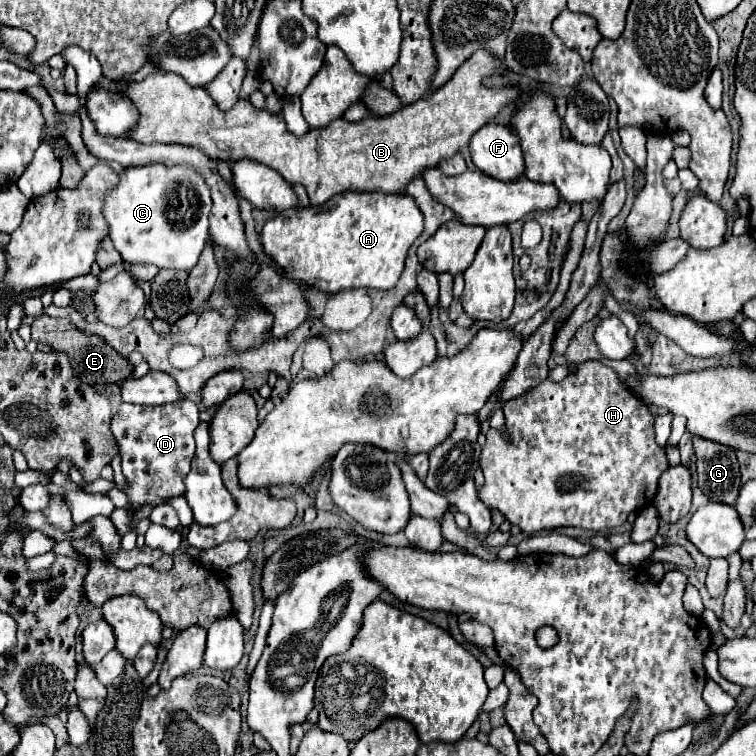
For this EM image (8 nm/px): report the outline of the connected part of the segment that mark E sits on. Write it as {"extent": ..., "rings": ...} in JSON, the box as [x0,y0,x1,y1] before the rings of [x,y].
{"extent":[31,314,133,388],"rings":[[[47,314],[37,316],[33,320],[33,324],[31,324],[31,338],[35,342],[43,342],[43,344],[51,346],[57,352],[65,352],[69,356],[69,360],[71,360],[71,368],[73,368],[75,376],[81,378],[81,382],[85,382],[85,384],[89,384],[93,388],[123,382],[133,372],[131,362],[127,358],[123,358],[117,350],[113,350],[113,346],[109,346],[101,336],[85,334],[83,330],[73,326],[67,318],[51,318]]]}

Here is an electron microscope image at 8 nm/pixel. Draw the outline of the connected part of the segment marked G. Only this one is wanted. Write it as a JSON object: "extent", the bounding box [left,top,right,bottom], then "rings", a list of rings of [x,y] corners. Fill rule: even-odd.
{"extent":[693,436,741,506],"rings":[[[699,436],[693,438],[693,446],[697,454],[699,488],[709,500],[733,506],[741,488],[735,450],[731,446],[711,442]]]}

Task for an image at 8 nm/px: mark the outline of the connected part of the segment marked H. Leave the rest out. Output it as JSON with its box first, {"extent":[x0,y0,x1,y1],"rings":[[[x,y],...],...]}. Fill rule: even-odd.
{"extent":[479,360,669,536],"rings":[[[597,360],[581,362],[577,372],[561,382],[545,380],[525,394],[507,400],[503,414],[505,428],[490,429],[486,434],[481,454],[485,484],[479,498],[529,536],[561,526],[585,530],[621,526],[631,512],[641,512],[653,502],[659,476],[669,468],[665,448],[655,440],[655,414],[621,382],[617,372]]]}

